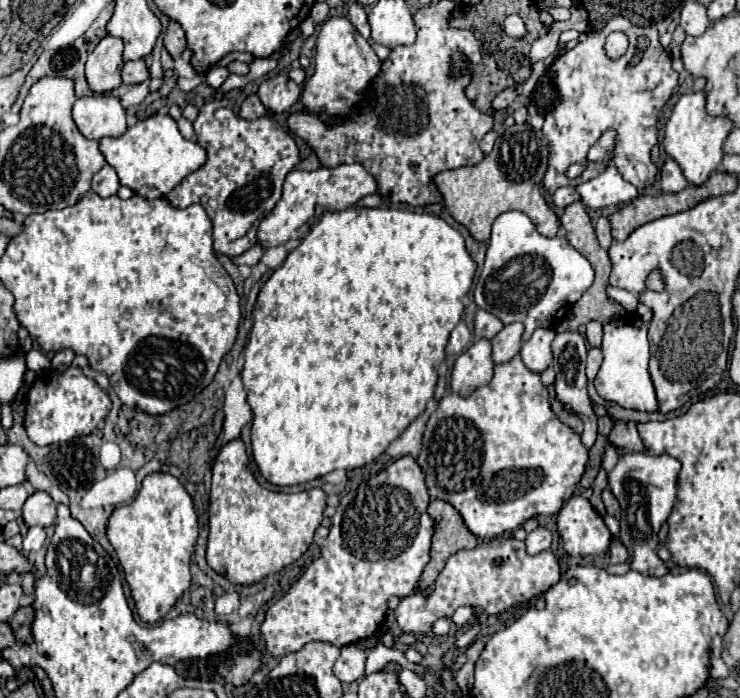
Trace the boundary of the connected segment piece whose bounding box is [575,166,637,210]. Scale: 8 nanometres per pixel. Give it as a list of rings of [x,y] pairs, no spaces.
[[[609,166],[603,174],[599,174],[593,180],[587,180],[575,188],[583,200],[583,204],[589,210],[601,210],[607,206],[625,204],[637,198],[637,188],[633,184],[627,184],[617,168]]]

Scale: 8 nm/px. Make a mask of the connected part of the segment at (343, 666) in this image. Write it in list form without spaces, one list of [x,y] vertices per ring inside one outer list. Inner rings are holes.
[[[347,644],[341,648],[341,656],[335,662],[335,676],[343,682],[355,682],[365,676],[365,650],[357,648],[355,644]]]

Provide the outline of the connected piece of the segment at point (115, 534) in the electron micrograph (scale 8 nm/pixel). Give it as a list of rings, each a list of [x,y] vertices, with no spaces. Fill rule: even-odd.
[[[149,474],[131,504],[115,508],[107,522],[107,538],[115,548],[131,588],[137,614],[151,624],[161,620],[191,586],[189,564],[197,542],[197,514],[193,500],[171,474]]]

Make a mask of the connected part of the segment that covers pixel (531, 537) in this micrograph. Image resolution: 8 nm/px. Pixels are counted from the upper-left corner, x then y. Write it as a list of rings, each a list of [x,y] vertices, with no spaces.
[[[539,526],[537,530],[527,534],[525,544],[527,544],[529,554],[539,554],[539,552],[543,552],[543,550],[547,550],[551,546],[551,532],[547,528]]]

